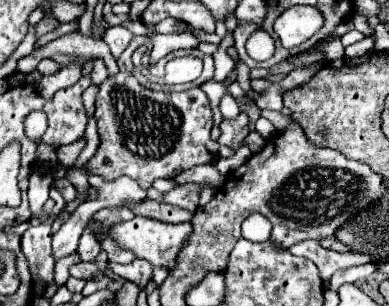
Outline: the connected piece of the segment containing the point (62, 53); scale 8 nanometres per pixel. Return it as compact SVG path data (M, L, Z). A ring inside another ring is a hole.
M80 31L62 35L62 37L42 45L42 47L36 47L30 55L18 59L18 71L24 73L24 75L32 73L36 69L38 61L44 59L44 57L50 57L56 63L68 63L72 59L76 59L80 63L84 63L86 59L104 59L108 73L110 75L118 73L118 65L110 55L108 45L102 39L84 37Z

